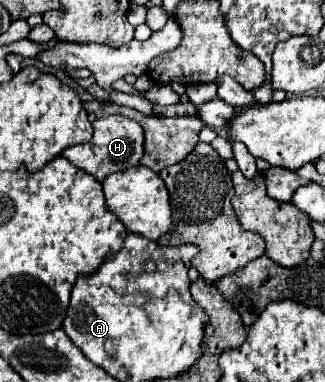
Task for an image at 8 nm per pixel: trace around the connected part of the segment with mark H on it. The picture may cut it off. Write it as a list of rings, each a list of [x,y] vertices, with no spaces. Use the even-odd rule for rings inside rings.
[[[121,114],[105,116],[105,118],[97,118],[93,122],[93,130],[95,132],[93,132],[93,138],[89,144],[69,146],[61,152],[61,156],[65,156],[71,164],[75,164],[83,172],[91,174],[99,182],[105,180],[113,172],[121,172],[121,170],[127,170],[127,168],[139,164],[139,160],[143,156],[143,128],[135,120],[129,120]]]

